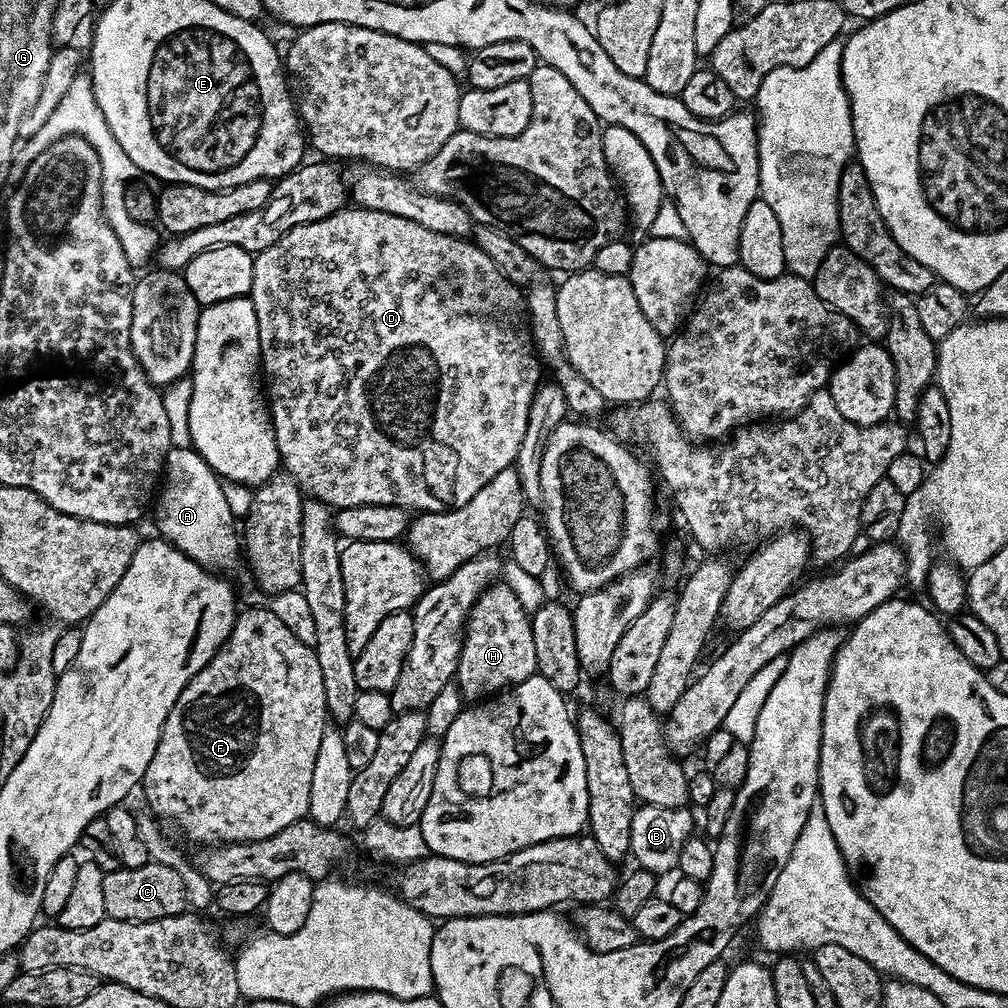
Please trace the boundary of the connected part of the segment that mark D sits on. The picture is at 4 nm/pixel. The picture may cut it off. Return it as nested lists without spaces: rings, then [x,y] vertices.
[[[345,206],[339,212],[330,214],[318,222],[294,226],[294,230],[290,230],[282,238],[278,238],[278,242],[274,242],[274,246],[255,253],[252,265],[254,266],[254,278],[252,279],[250,299],[254,302],[254,314],[258,314],[260,362],[262,376],[266,381],[266,404],[272,413],[272,425],[278,442],[283,471],[288,472],[295,478],[296,484],[305,497],[321,500],[322,503],[327,504],[333,510],[349,508],[350,506],[377,504],[378,506],[402,506],[416,514],[435,512],[438,505],[445,509],[460,508],[466,502],[470,502],[470,498],[474,498],[474,494],[478,494],[478,490],[482,490],[482,486],[486,486],[486,482],[490,482],[490,478],[494,478],[494,474],[515,465],[516,455],[519,452],[519,446],[522,444],[523,434],[526,432],[528,411],[531,408],[532,400],[537,399],[538,396],[536,387],[540,384],[542,361],[535,348],[532,347],[532,333],[528,331],[528,317],[521,289],[513,284],[511,280],[505,278],[500,272],[500,268],[494,266],[494,262],[490,262],[490,258],[486,258],[486,254],[482,254],[482,250],[477,248],[471,239],[434,234],[434,230],[426,230],[426,226],[418,226],[418,222],[410,222],[410,218],[371,212],[365,208],[355,206]]]

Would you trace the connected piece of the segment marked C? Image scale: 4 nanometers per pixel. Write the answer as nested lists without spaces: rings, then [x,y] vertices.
[[[156,863],[137,868],[119,868],[104,873],[102,894],[109,920],[157,920],[177,916],[189,907],[186,885],[177,870]]]

